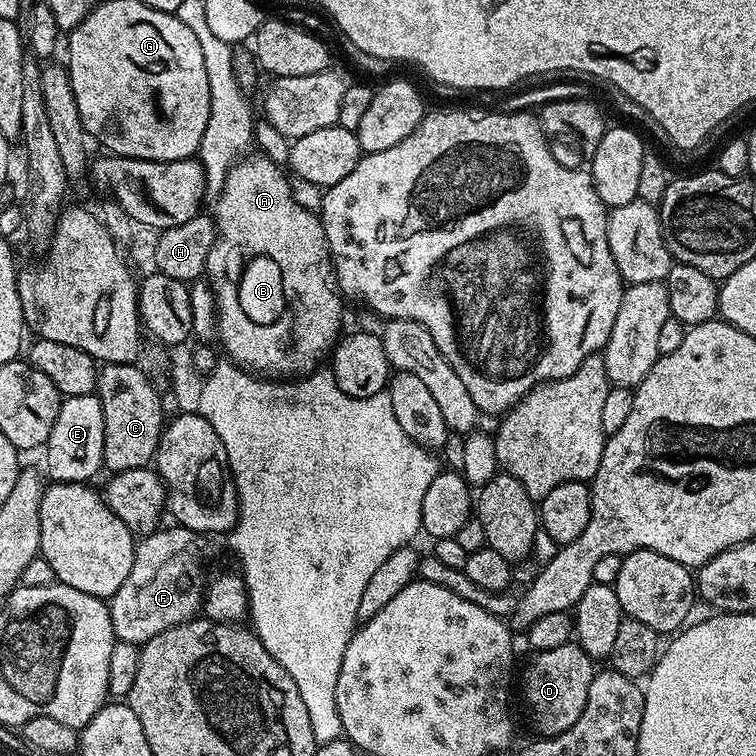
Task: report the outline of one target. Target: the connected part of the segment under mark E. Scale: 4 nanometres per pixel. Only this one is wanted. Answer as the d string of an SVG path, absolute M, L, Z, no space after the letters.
M66 396L60 401L58 419L46 445L48 472L61 484L82 484L91 481L104 468L104 419L100 397Z

